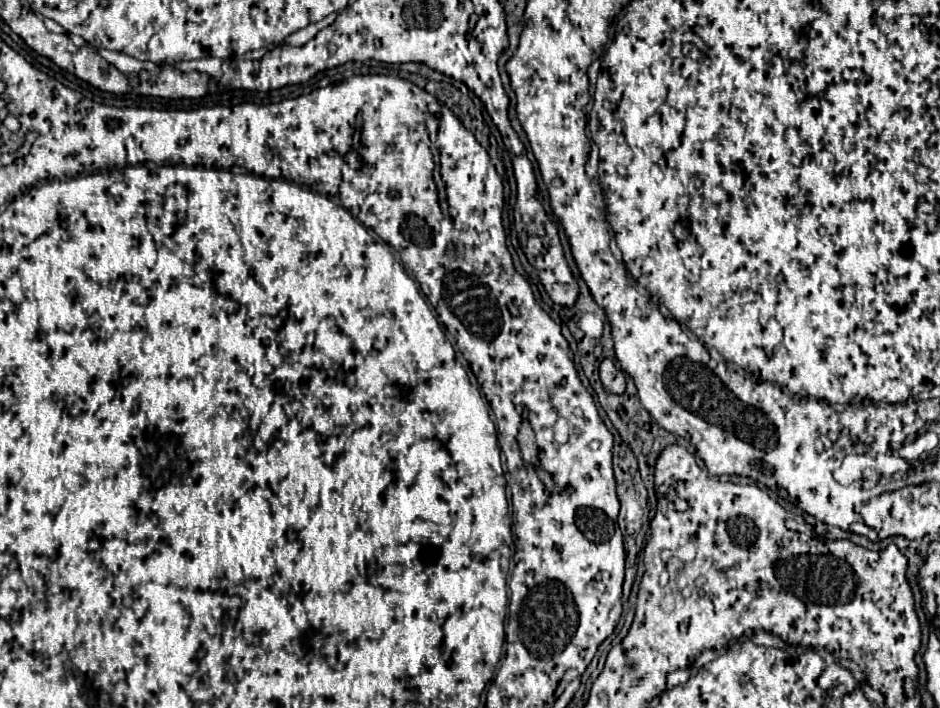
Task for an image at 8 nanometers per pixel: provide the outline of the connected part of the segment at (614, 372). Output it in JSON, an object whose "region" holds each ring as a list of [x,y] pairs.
{"region":[[[604,358],[600,364],[600,380],[602,380],[604,388],[612,394],[622,394],[626,388],[624,374],[616,368],[616,364],[610,358]]]}

